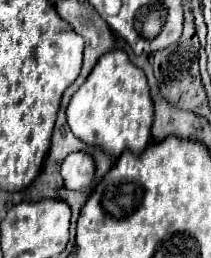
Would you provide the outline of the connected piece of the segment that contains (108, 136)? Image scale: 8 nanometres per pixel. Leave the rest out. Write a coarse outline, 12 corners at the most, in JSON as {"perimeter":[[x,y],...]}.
{"perimeter":[[104,53],[66,115],[112,157],[148,147],[144,71]]}

